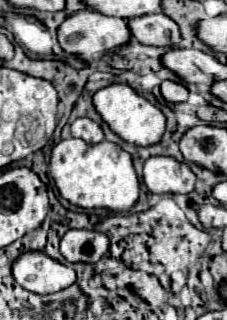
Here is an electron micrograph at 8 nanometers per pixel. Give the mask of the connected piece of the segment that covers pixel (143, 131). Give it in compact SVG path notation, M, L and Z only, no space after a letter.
M110 84L94 94L94 108L100 114L100 118L110 126L110 130L120 136L124 142L134 146L150 146L160 142L166 126L164 114L152 106L146 98L138 96L130 86L126 84Z

